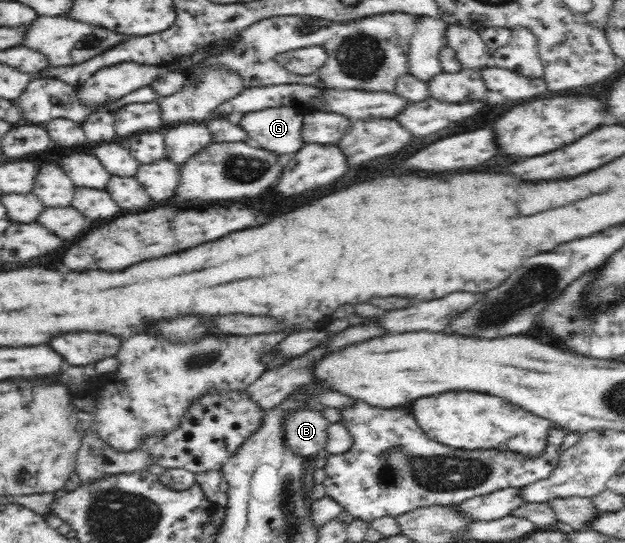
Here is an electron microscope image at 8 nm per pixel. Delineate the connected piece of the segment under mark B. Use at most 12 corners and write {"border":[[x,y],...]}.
{"border":[[312,409],[289,413],[285,440],[292,452],[325,455],[333,422]]}

